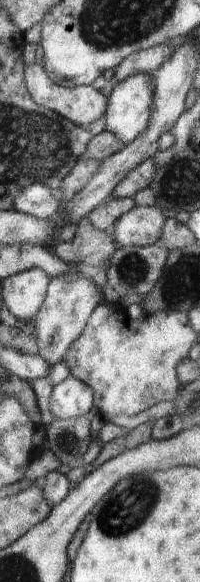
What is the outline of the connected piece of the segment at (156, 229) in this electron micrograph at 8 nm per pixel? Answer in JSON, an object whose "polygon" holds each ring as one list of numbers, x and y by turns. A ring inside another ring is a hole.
{"polygon":[[133,206,116,221,113,235,117,247,145,247,157,243,165,220,159,207]]}

